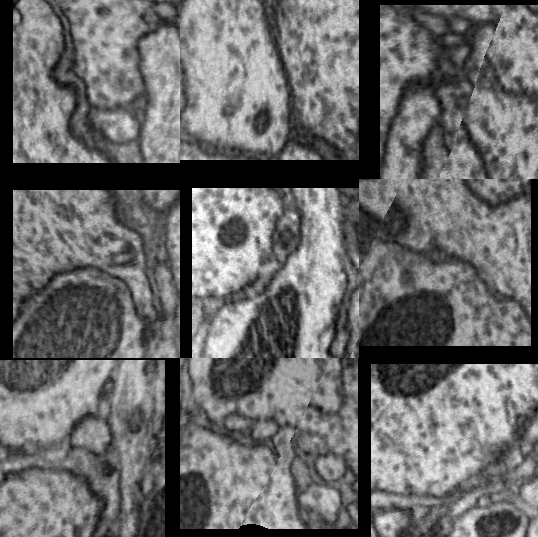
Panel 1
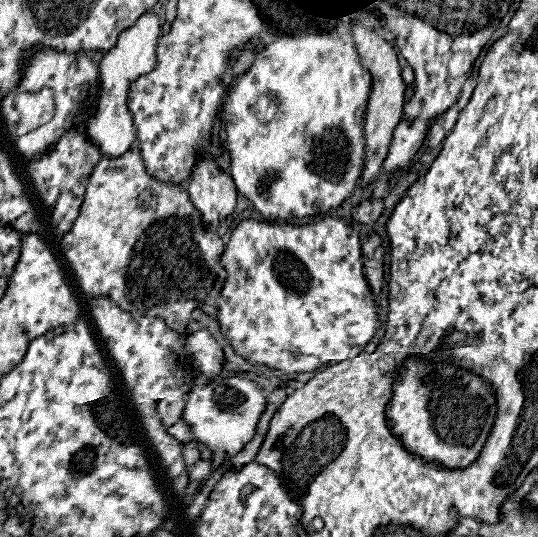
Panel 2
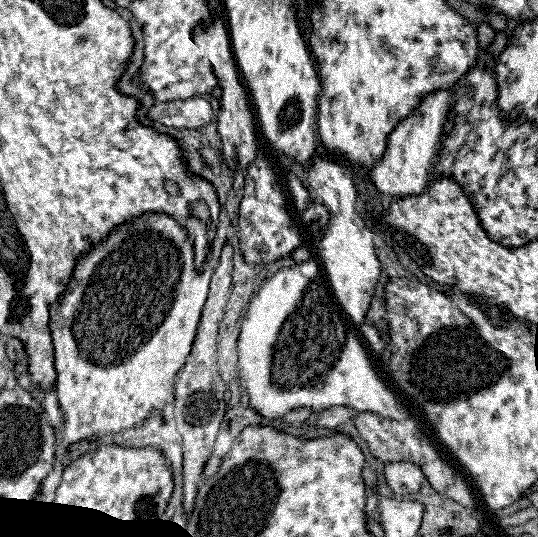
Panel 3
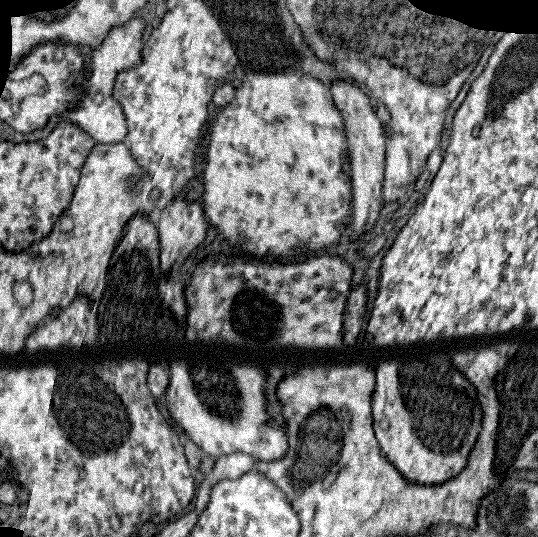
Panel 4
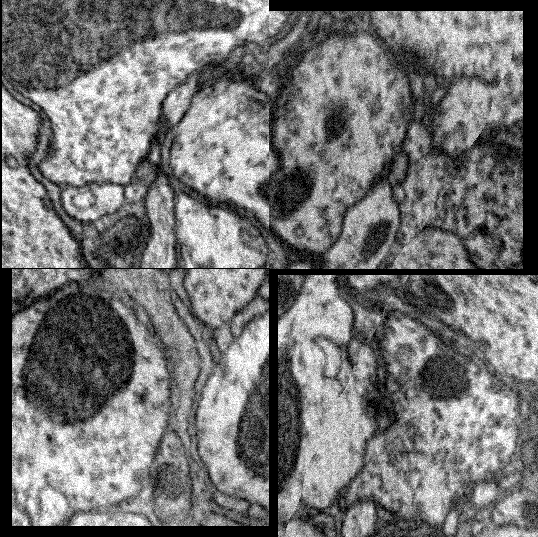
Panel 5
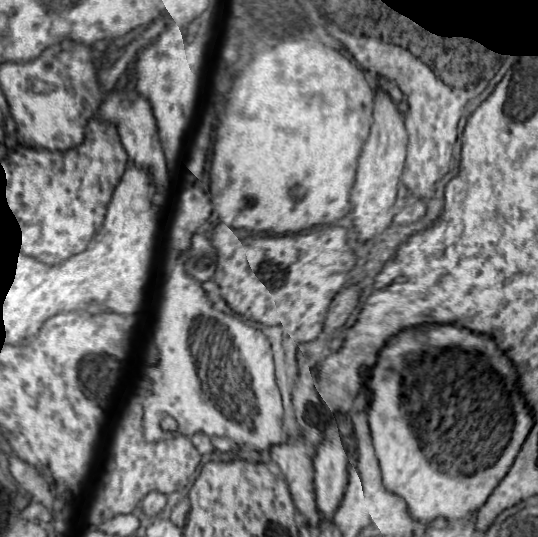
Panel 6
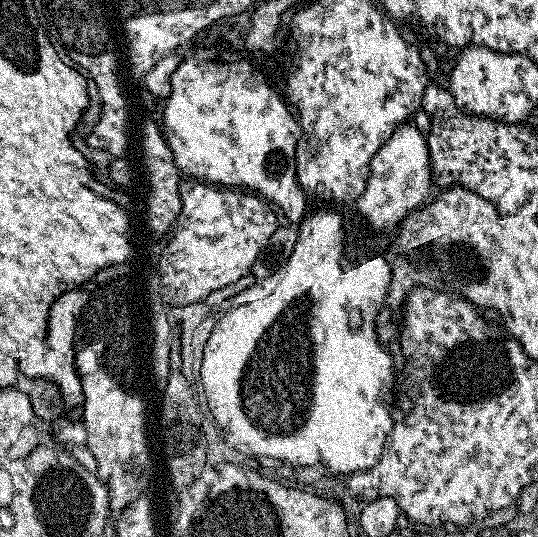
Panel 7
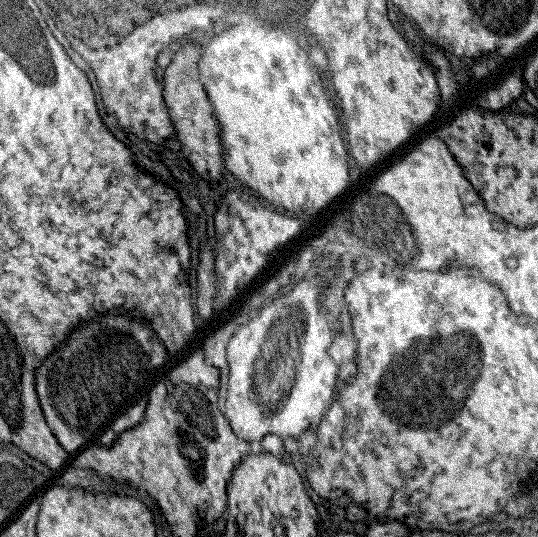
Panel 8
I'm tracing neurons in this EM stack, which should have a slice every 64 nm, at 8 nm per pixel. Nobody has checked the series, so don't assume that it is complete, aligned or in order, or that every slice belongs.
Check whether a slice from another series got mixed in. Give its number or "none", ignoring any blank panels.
none

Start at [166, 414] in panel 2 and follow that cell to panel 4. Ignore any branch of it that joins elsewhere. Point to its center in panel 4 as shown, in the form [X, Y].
[157, 380]

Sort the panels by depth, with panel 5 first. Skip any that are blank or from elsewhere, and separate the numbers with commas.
5, 7, 3, 1, 6, 8, 4, 2

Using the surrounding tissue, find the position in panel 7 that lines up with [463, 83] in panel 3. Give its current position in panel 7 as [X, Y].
[423, 104]

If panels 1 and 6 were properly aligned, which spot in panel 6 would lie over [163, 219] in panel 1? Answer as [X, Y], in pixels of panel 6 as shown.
[351, 261]

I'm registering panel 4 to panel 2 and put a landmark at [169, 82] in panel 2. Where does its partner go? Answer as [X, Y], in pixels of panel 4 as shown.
[160, 78]

